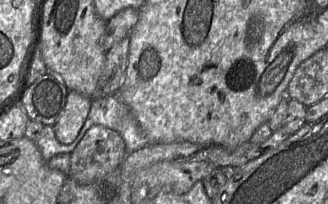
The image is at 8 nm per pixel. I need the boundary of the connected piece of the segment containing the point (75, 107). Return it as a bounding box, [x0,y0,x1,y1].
[53,91,91,144]

